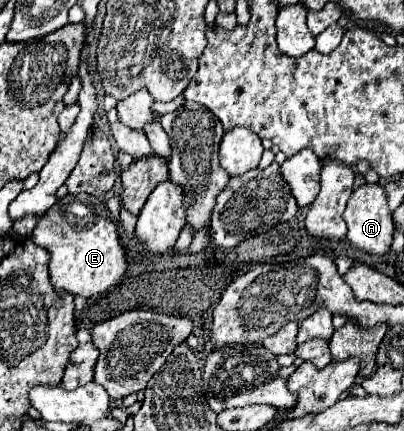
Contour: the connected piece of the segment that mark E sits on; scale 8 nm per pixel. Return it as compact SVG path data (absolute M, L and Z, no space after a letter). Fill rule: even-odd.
M78 194L78 196L66 196L62 200L58 200L44 216L42 220L36 224L32 238L38 246L46 248L52 258L50 258L50 282L54 286L54 290L62 296L62 294L70 294L70 296L84 296L84 298L92 298L98 294L108 292L110 288L114 288L116 284L120 284L120 280L124 278L124 274L128 272L128 260L126 260L126 248L120 242L118 236L118 224L110 218L110 214L106 214L106 206L100 198L88 196L88 194Z

